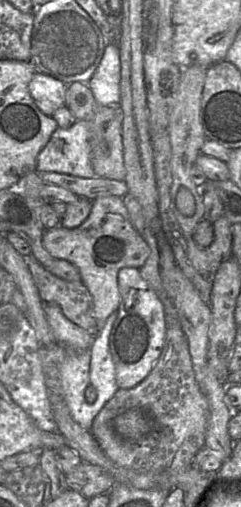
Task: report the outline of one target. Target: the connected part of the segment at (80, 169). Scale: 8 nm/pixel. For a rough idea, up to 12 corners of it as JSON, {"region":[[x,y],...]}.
{"region":[[90,121],[57,128],[37,157],[38,173],[81,178],[91,166]]}

